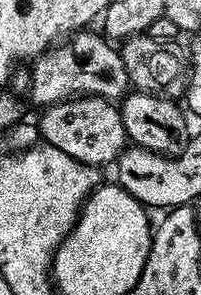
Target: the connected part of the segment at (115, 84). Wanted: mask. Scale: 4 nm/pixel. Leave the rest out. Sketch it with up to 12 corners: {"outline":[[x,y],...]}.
{"outline":[[77,32],[34,61],[32,102],[128,95],[124,57]]}

